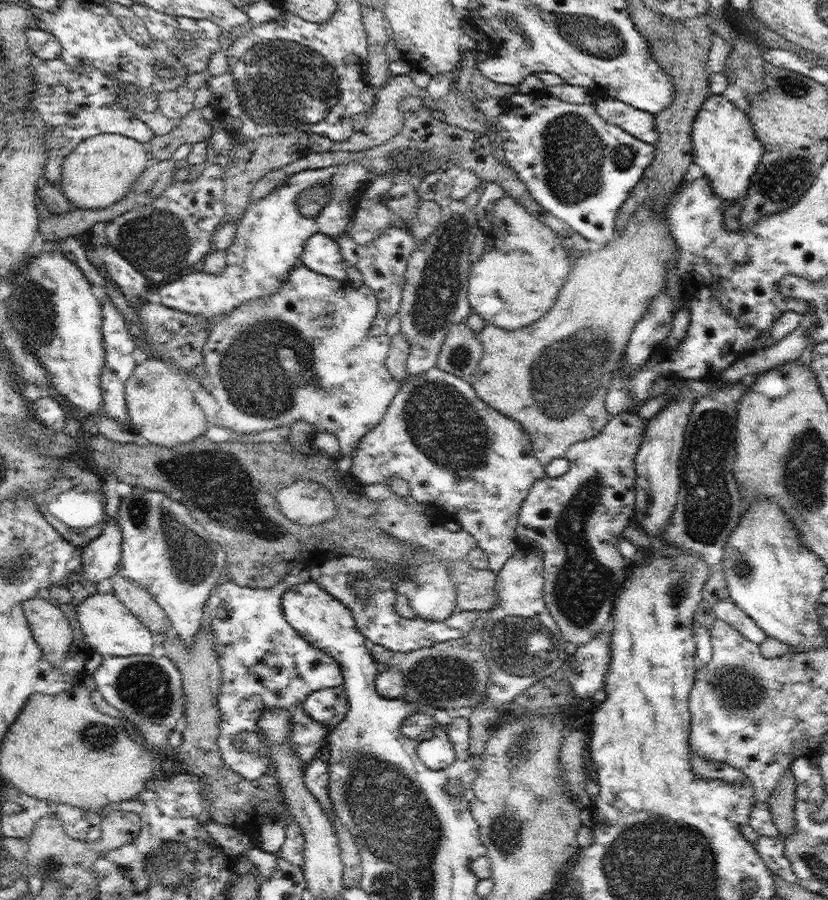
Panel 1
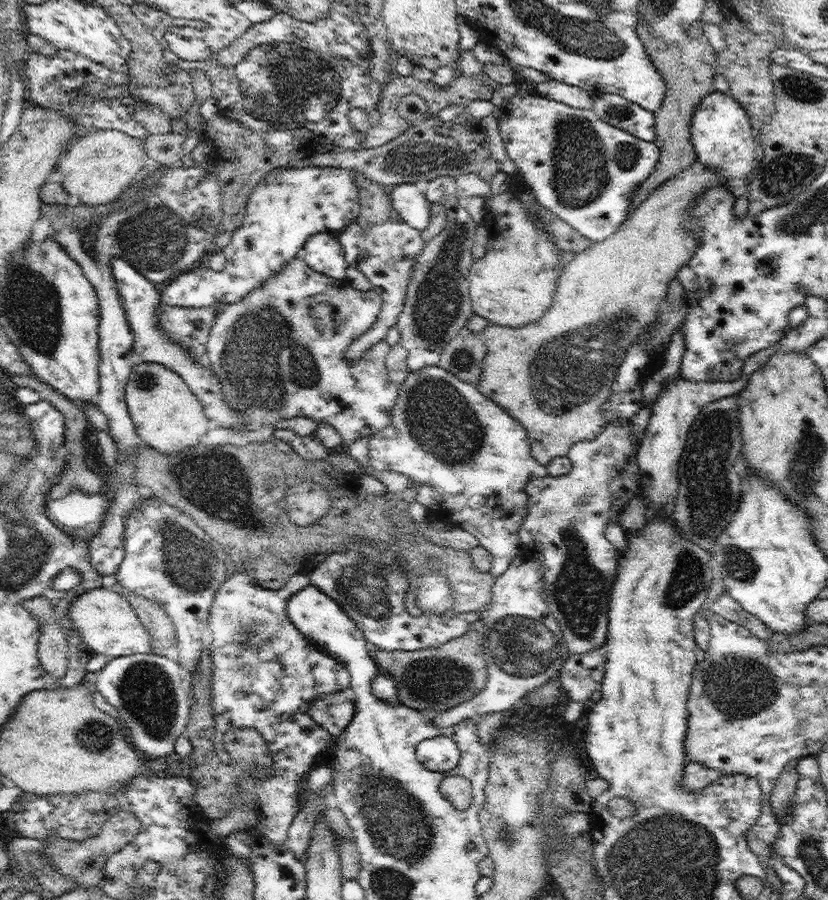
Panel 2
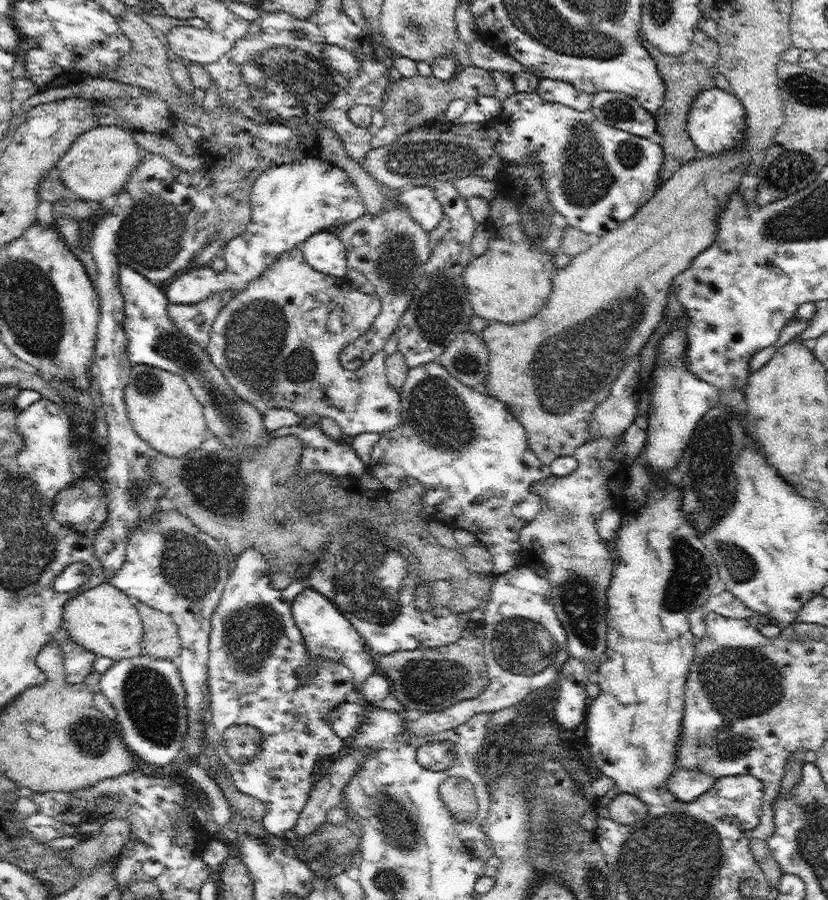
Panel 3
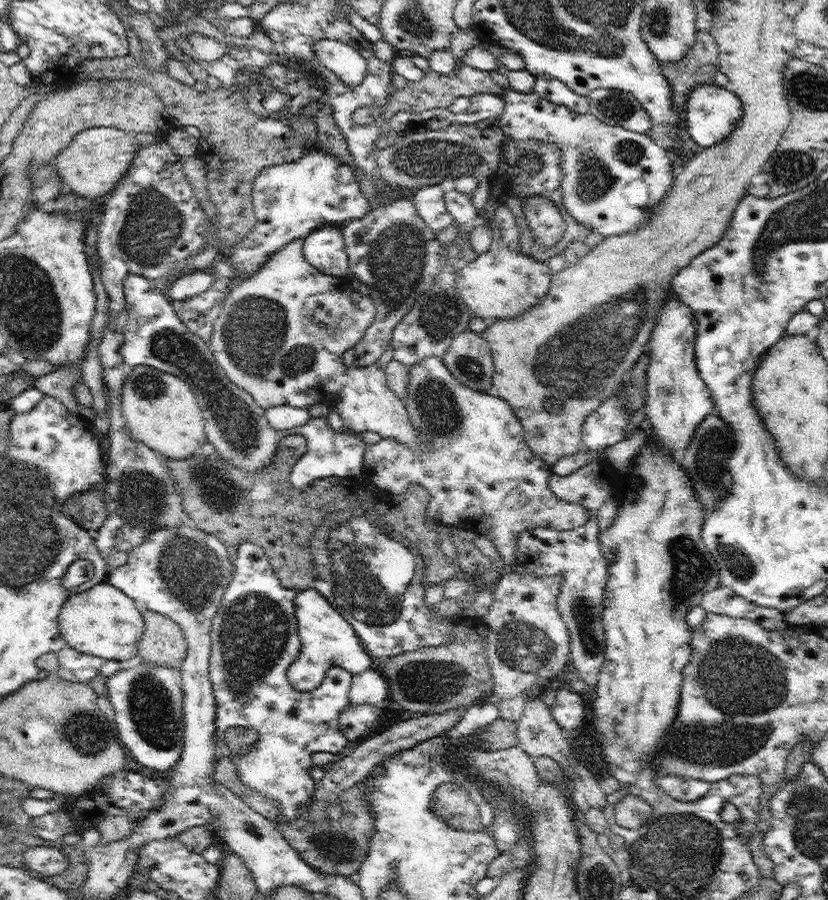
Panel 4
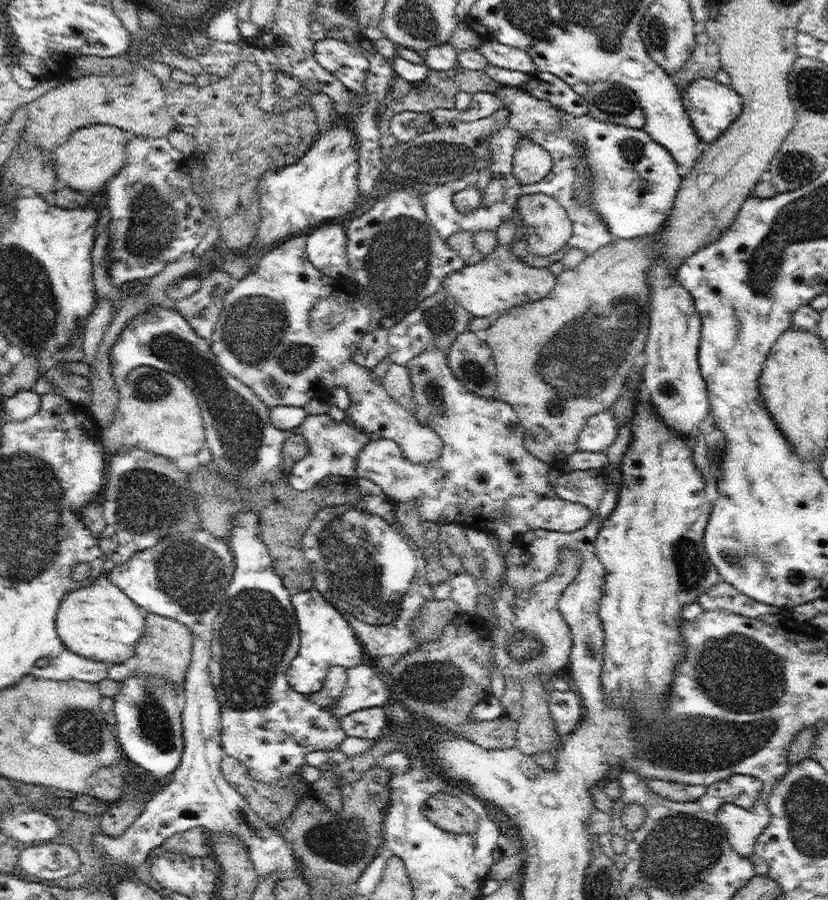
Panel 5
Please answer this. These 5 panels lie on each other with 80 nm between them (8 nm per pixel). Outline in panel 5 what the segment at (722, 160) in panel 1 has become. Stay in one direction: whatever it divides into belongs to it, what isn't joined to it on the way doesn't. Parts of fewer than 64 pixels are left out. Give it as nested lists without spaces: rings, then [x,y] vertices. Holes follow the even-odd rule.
[[[704,77],[697,78],[687,84],[682,90],[681,97],[685,111],[704,144],[716,142],[730,124],[740,116],[743,109],[743,100],[736,90]]]

